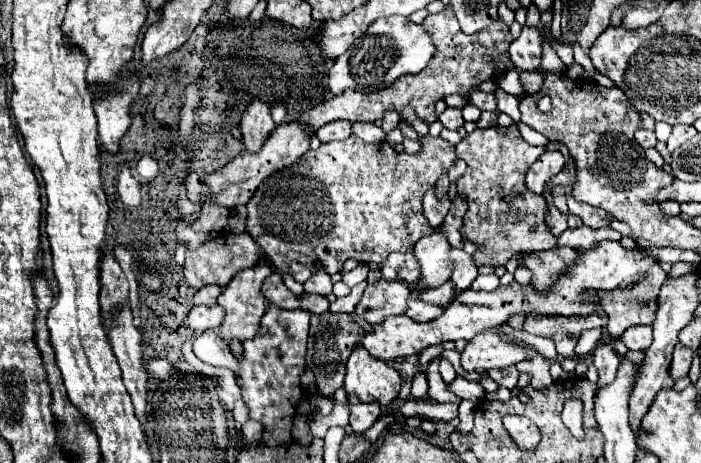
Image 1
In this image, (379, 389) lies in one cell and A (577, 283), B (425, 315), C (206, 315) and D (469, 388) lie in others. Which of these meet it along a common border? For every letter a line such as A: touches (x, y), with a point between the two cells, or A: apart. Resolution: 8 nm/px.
A: touches (370, 354)
B: apart
C: apart
D: apart

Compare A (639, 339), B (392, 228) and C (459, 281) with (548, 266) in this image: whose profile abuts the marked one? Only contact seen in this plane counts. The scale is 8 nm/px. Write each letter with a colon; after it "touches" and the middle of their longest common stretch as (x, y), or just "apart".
A: apart
B: apart
C: apart

